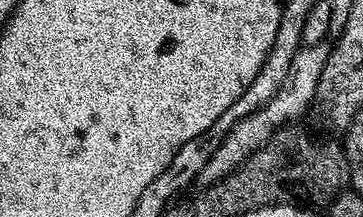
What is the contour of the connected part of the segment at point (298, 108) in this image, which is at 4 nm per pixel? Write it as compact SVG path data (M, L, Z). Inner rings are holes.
M324 43L309 44L307 47L297 49L290 63L290 71L280 90L261 109L241 116L244 118L225 135L224 142L220 141L215 146L212 156L198 176L200 181L205 181L205 186L209 187L224 180L229 175L224 167L234 166L234 163L238 163L238 159L247 161L246 151L254 151L254 147L258 147L258 141L263 145L267 144L277 132L294 122L292 120L295 117L302 116L307 109L309 112L310 106L316 100L316 88L320 82L322 67L326 67L328 51L329 46Z

